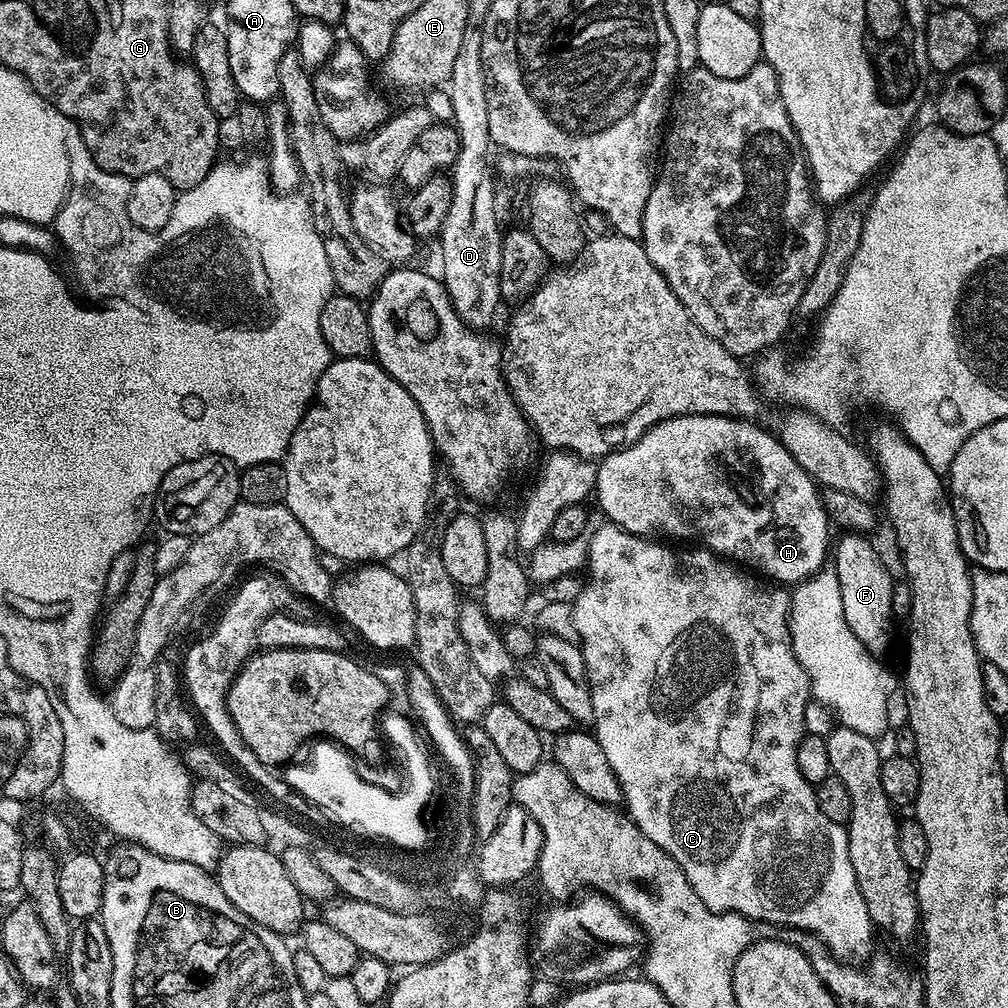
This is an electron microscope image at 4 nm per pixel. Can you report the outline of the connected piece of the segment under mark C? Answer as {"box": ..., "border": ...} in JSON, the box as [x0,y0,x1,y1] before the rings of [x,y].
{"box":[571,522,874,961],"border":[[[604,522],[593,536],[592,534],[593,532],[587,541],[588,576],[586,575],[584,589],[571,604],[571,608],[594,702],[594,735],[622,786],[623,807],[627,815],[638,826],[638,830],[646,834],[646,838],[650,838],[650,842],[666,850],[666,854],[670,854],[670,858],[678,862],[694,894],[698,894],[698,898],[702,898],[702,902],[710,910],[736,912],[748,920],[764,920],[768,924],[810,932],[824,943],[837,960],[867,961],[874,952],[874,925],[867,913],[866,902],[859,893],[854,869],[850,864],[845,825],[830,822],[830,818],[826,818],[826,814],[818,810],[815,787],[808,784],[798,771],[796,747],[806,735],[803,715],[810,701],[810,689],[808,675],[796,661],[792,639],[788,633],[789,593],[783,587],[769,586],[745,574],[739,567],[733,566],[714,552],[696,550],[700,552],[680,552],[676,556],[672,549],[675,547],[646,536],[635,536],[611,522]]]}

